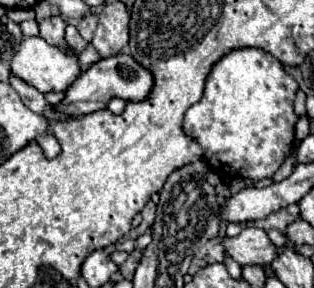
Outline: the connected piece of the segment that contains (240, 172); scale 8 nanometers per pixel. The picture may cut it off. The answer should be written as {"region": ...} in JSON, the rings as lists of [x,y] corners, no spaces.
{"region":[[[237,48],[227,52],[219,62],[213,64],[203,98],[191,106],[183,118],[183,132],[201,144],[207,166],[217,174],[235,174],[241,178],[263,180],[271,178],[291,152],[295,140],[293,98],[297,94],[297,82],[283,70],[283,64],[261,48]]]}

